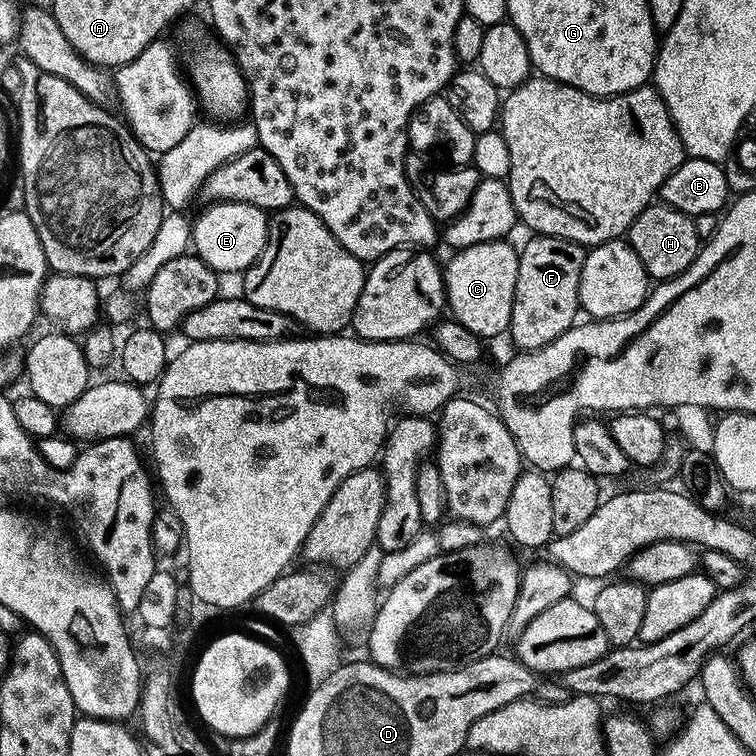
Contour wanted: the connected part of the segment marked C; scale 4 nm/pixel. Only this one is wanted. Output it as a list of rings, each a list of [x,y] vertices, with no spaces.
[[[507,239],[487,240],[481,244],[471,244],[468,248],[461,248],[453,251],[452,261],[442,268],[444,287],[446,289],[447,307],[452,307],[456,320],[465,328],[465,333],[481,338],[487,336],[500,336],[509,331],[512,323],[512,303],[514,302],[514,290],[518,278],[518,262],[520,253],[514,247],[508,245]]]

